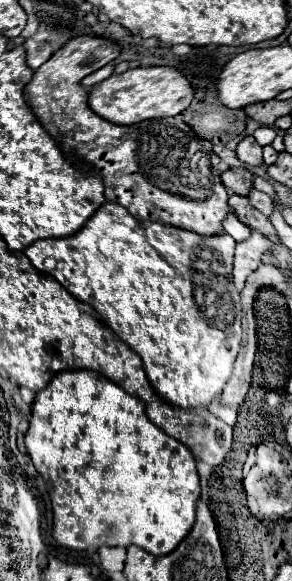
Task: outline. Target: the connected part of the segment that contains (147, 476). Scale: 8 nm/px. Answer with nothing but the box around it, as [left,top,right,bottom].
[25,370,199,556]

